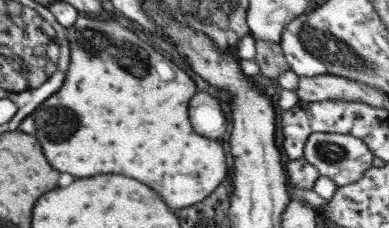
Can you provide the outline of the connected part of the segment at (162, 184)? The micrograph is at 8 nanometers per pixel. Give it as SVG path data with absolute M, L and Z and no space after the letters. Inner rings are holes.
M78 16L70 27L65 28L70 63L62 87L36 106L32 115L20 123L20 131L36 137L44 159L60 173L74 177L120 173L148 185L168 207L188 207L202 201L218 185L221 187L220 181L226 175L224 147L218 145L218 140L196 135L188 125L186 105L188 97L194 95L194 81L178 66L140 41L132 31L134 29L129 30L114 19Z

